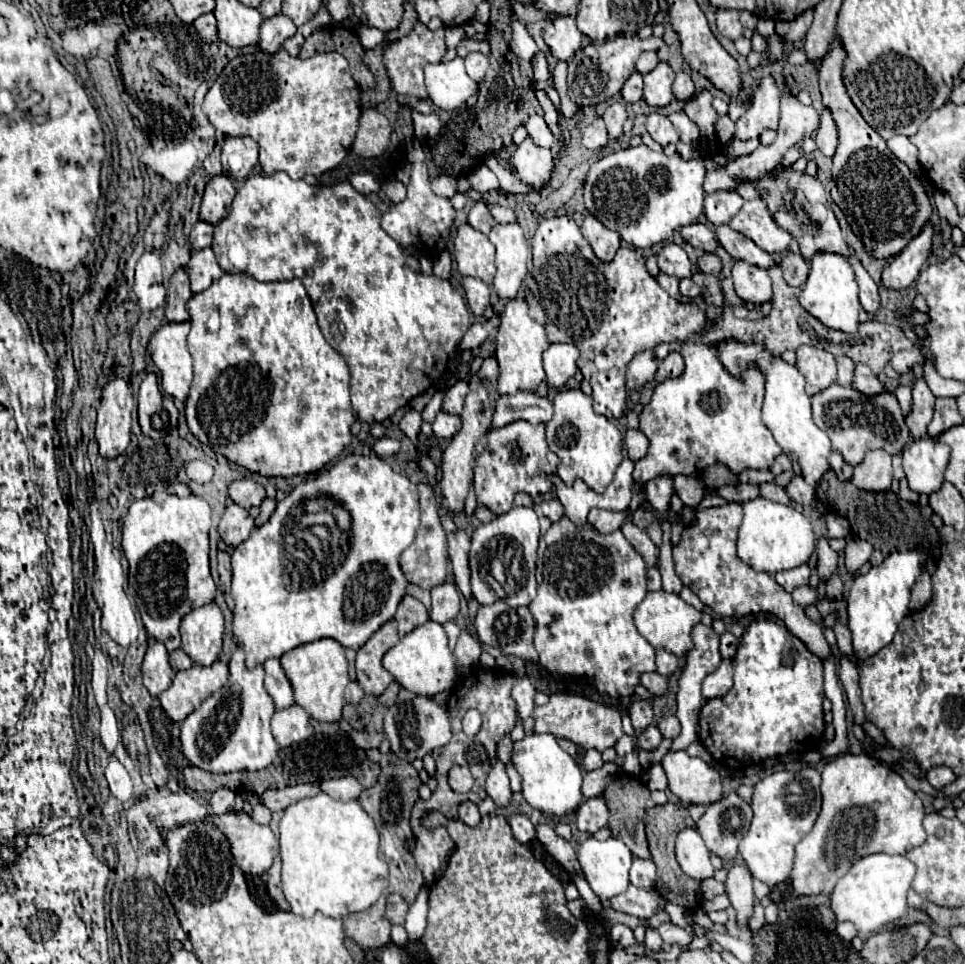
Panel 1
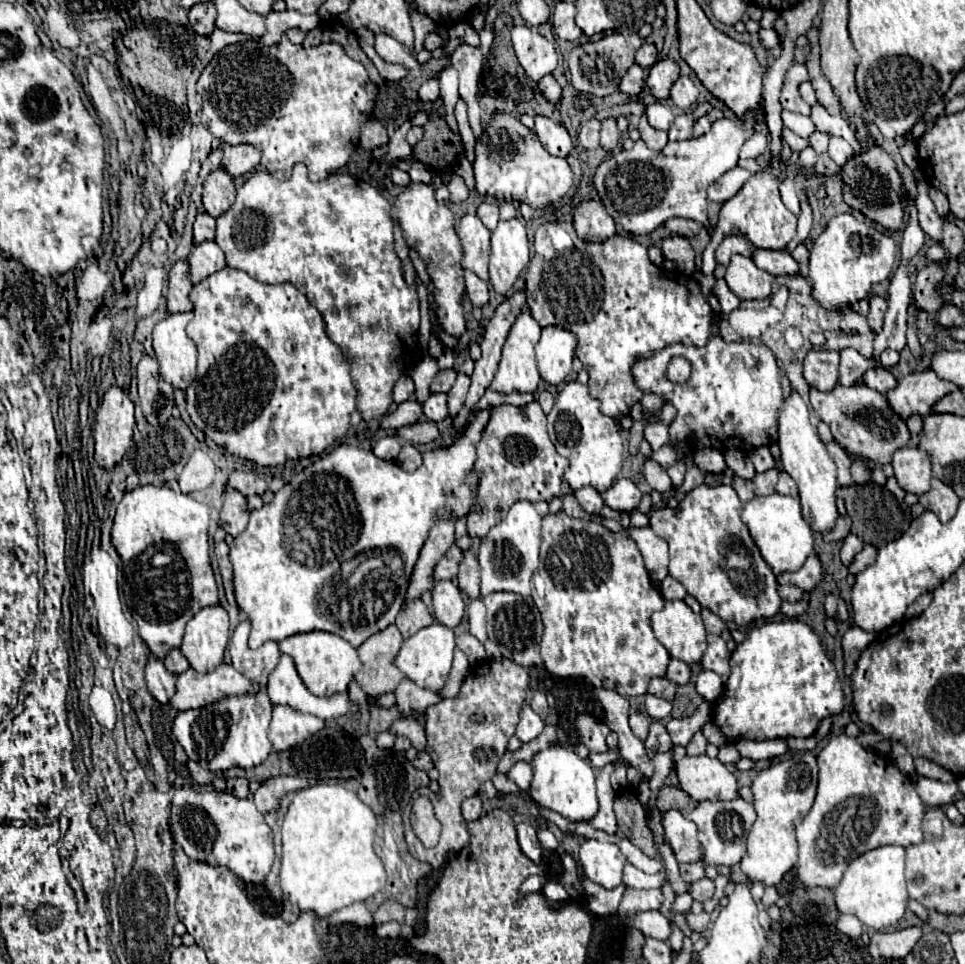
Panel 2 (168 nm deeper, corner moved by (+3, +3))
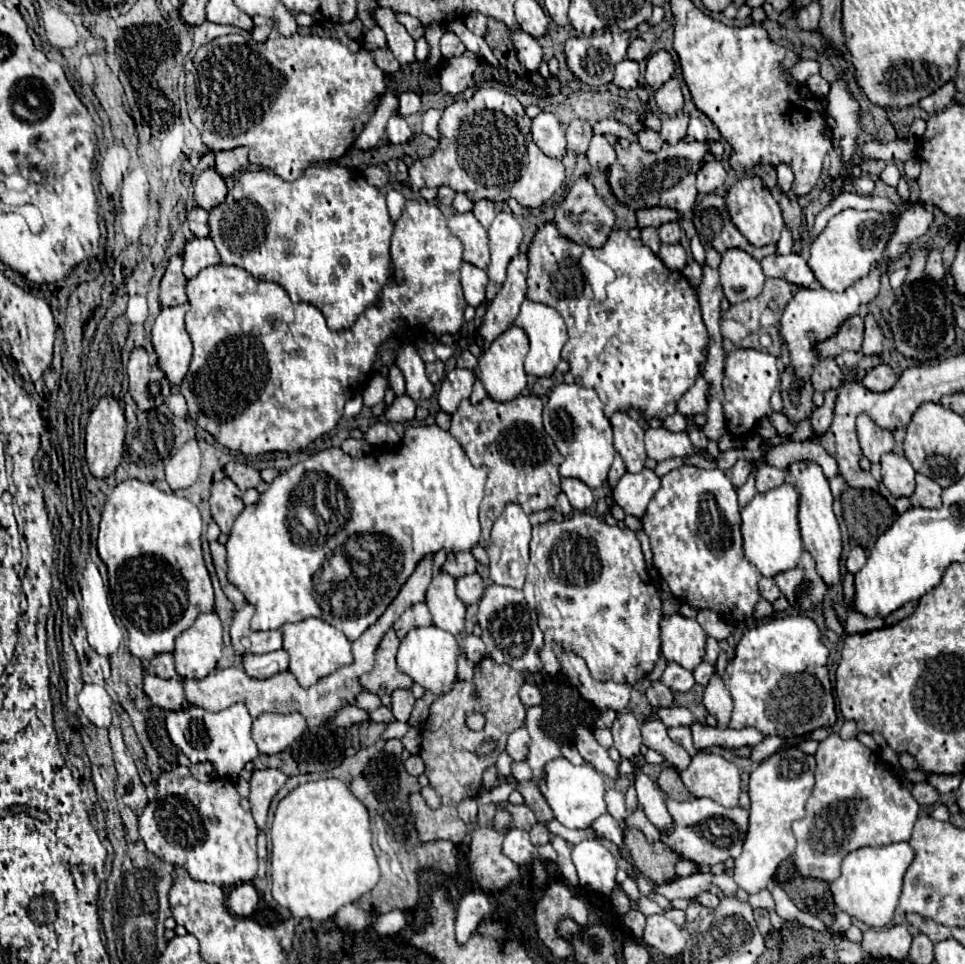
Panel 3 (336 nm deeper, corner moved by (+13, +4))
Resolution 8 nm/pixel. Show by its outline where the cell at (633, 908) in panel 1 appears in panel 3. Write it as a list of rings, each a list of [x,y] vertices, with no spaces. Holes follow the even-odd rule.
[[[694,873],[690,877],[684,877],[684,879],[678,879],[676,883],[670,883],[670,885],[664,885],[664,887],[656,887],[658,893],[662,893],[666,899],[690,899],[690,897],[696,897],[704,891],[708,891],[712,885],[712,873]]]

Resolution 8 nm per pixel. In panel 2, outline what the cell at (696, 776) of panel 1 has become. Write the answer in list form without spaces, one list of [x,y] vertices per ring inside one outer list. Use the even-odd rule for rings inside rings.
[[[684,756],[676,760],[676,776],[680,788],[694,800],[734,800],[738,786],[734,774],[708,756]]]

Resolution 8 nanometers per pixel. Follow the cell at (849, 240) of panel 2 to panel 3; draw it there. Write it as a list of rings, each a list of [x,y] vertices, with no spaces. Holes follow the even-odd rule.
[[[844,209],[834,215],[818,239],[810,245],[808,265],[812,267],[816,279],[822,287],[830,291],[846,291],[856,279],[868,275],[872,263],[880,259],[886,243],[890,241],[890,229],[894,233],[896,215],[882,211],[856,211]]]

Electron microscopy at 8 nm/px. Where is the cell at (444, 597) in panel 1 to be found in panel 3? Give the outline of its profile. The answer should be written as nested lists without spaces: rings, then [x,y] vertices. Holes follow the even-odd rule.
[[[440,573],[432,579],[426,591],[426,605],[434,617],[434,625],[452,635],[464,631],[466,605],[456,595],[456,579],[448,573]]]

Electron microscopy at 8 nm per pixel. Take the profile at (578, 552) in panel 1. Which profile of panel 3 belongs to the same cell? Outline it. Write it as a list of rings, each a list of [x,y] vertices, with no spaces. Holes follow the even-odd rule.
[[[572,515],[560,523],[556,521],[548,521],[544,525],[536,525],[532,529],[532,541],[530,541],[530,565],[528,565],[528,579],[532,579],[534,583],[534,599],[536,599],[536,615],[538,615],[538,623],[540,623],[540,629],[544,631],[544,641],[546,641],[546,647],[542,651],[542,663],[544,663],[544,671],[550,673],[550,675],[556,675],[560,671],[560,663],[556,659],[558,655],[558,643],[568,649],[568,651],[574,651],[578,653],[588,669],[590,669],[590,675],[596,679],[596,681],[614,681],[614,683],[626,683],[626,685],[638,685],[654,667],[654,663],[658,661],[658,647],[660,647],[660,619],[662,619],[662,599],[658,595],[658,589],[652,585],[650,577],[648,577],[648,571],[646,571],[646,563],[644,563],[644,555],[642,555],[642,549],[640,549],[640,541],[636,537],[636,533],[628,527],[610,527],[606,525],[600,517],[592,517],[592,515]]]

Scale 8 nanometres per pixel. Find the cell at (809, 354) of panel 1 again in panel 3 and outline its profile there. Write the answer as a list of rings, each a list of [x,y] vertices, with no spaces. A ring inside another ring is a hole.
[[[832,357],[822,359],[812,373],[812,385],[816,391],[824,393],[830,389],[838,389],[844,381],[844,371],[836,365],[836,361]]]

